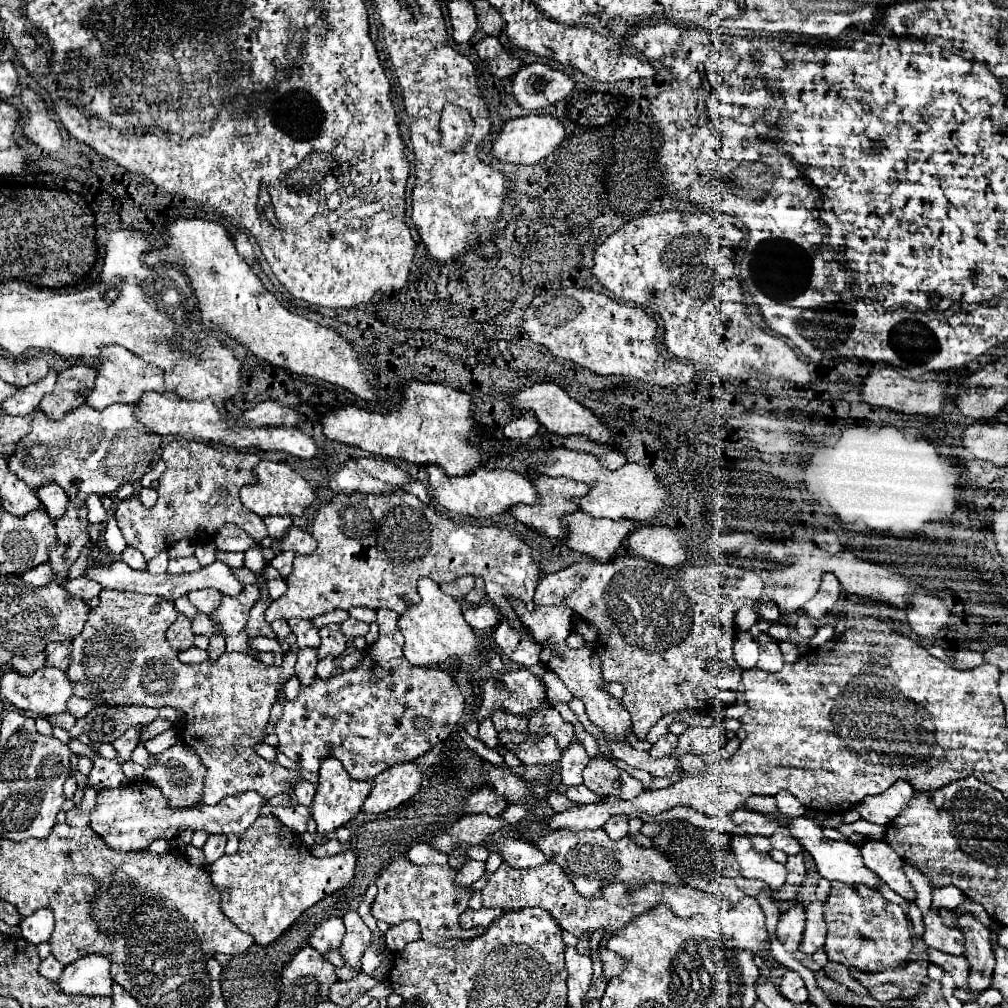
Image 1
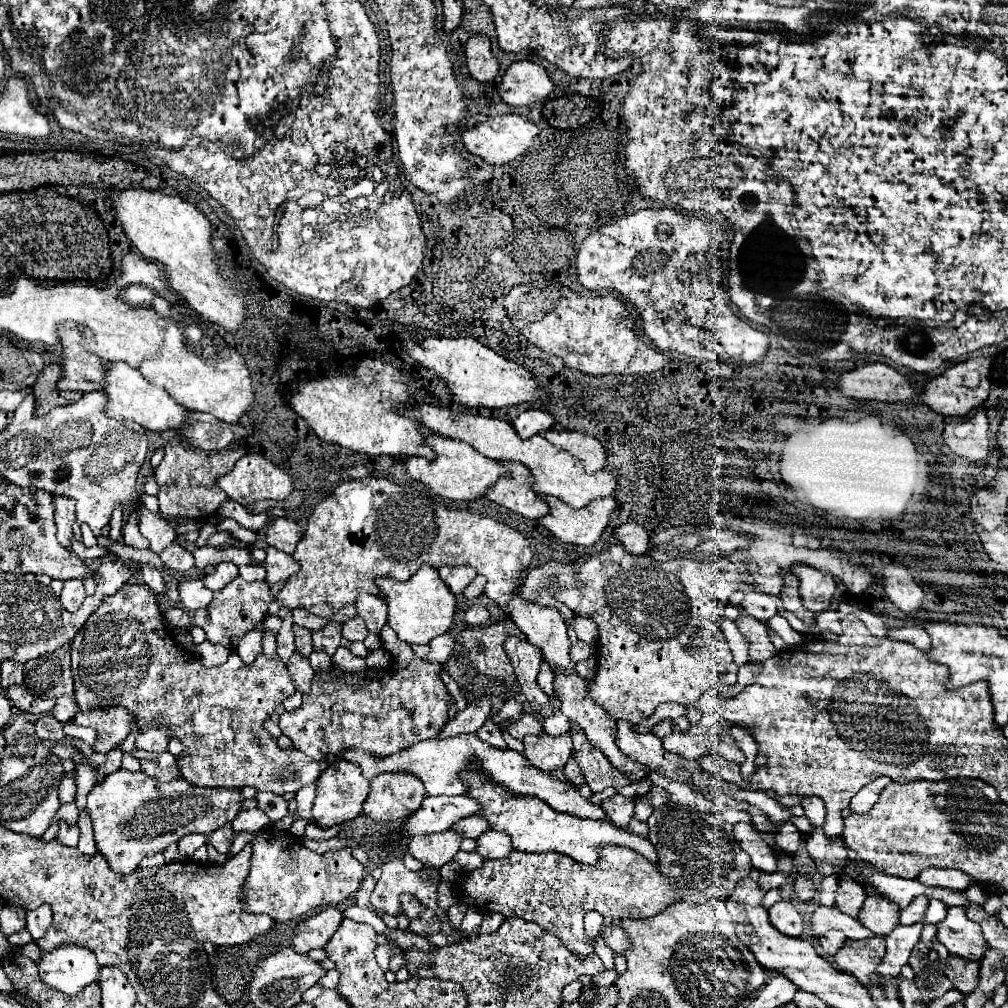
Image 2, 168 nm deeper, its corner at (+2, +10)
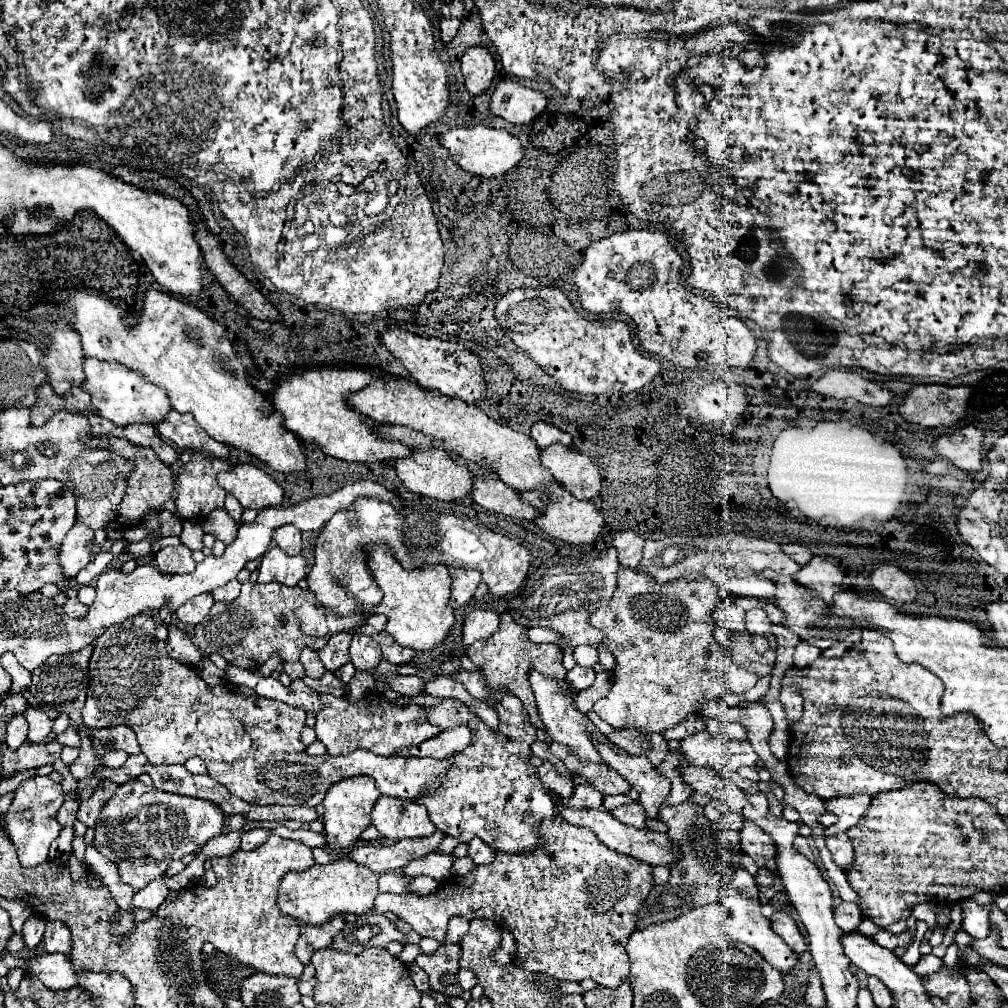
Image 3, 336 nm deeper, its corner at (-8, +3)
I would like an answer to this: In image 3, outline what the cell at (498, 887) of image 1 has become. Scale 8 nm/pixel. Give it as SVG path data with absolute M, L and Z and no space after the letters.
M553 816L553 818L543 818L541 820L541 826L539 826L539 848L535 848L533 852L525 852L525 854L507 854L507 852L497 852L495 854L495 860L487 866L477 866L473 868L471 872L467 872L465 876L449 876L445 878L439 888L429 894L429 896L417 896L417 894L379 894L375 898L375 906L373 910L379 912L379 914L385 914L385 912L393 912L397 914L401 920L405 920L419 936L429 936L429 938L435 938L435 940L443 940L445 938L445 932L447 932L447 924L453 916L463 916L467 920L475 920L475 918L487 918L487 920L493 920L499 928L507 928L513 936L515 936L515 952L513 952L513 962L519 960L521 968L523 970L529 970L529 972L543 972L547 976L553 976L555 980L575 980L575 982L581 982L585 978L591 978L595 980L599 986L605 986L607 988L617 988L621 984L623 978L629 976L629 960L625 956L625 944L627 944L627 938L629 934L635 930L635 924L637 924L637 912L645 900L645 896L649 894L649 890L653 888L653 876L651 876L651 866L647 866L645 862L641 860L635 860L631 856L625 856L625 854L619 854L619 852L613 852L611 848L607 848L589 828L577 828L573 824L569 824L567 820L563 820L563 816Z

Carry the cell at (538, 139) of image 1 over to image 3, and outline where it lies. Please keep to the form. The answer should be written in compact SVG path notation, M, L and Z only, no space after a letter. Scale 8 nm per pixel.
M477 124L471 128L451 128L443 134L439 134L437 140L449 152L449 156L455 160L455 164L461 170L475 174L475 176L485 176L485 178L501 176L523 158L523 148L521 148L521 142L517 136L513 136L505 130L487 128L483 124Z

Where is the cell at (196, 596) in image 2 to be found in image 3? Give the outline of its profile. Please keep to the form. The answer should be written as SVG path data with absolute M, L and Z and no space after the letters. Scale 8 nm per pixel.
M211 594L197 596L197 598L185 602L185 604L175 612L175 616L177 616L177 620L181 620L183 624L195 626L195 624L199 624L201 620L205 620L205 616L209 614L209 608L213 606L213 602L215 602L215 600L213 600Z

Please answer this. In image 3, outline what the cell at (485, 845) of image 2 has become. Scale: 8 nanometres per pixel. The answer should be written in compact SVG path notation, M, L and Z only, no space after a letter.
M473 838L473 840L469 842L469 854L467 854L467 856L469 856L469 858L473 860L473 864L477 864L477 866L493 862L493 850L491 850L485 842L481 842L481 840L477 840L477 838Z

